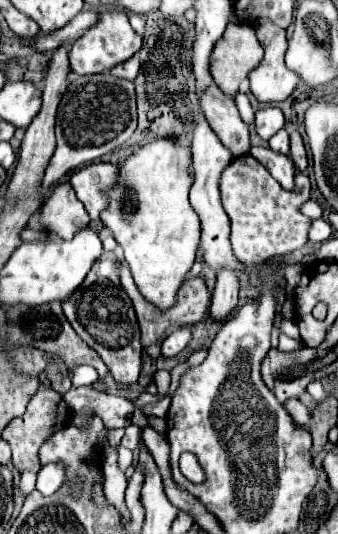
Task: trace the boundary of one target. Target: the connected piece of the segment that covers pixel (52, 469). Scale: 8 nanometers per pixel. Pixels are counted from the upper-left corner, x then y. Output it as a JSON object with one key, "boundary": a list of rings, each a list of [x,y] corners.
{"boundary":[[[58,461],[58,463],[46,463],[42,465],[42,469],[38,471],[38,481],[36,481],[36,489],[42,493],[42,495],[52,495],[56,493],[62,483],[66,481],[66,469],[64,469],[64,463]]]}

